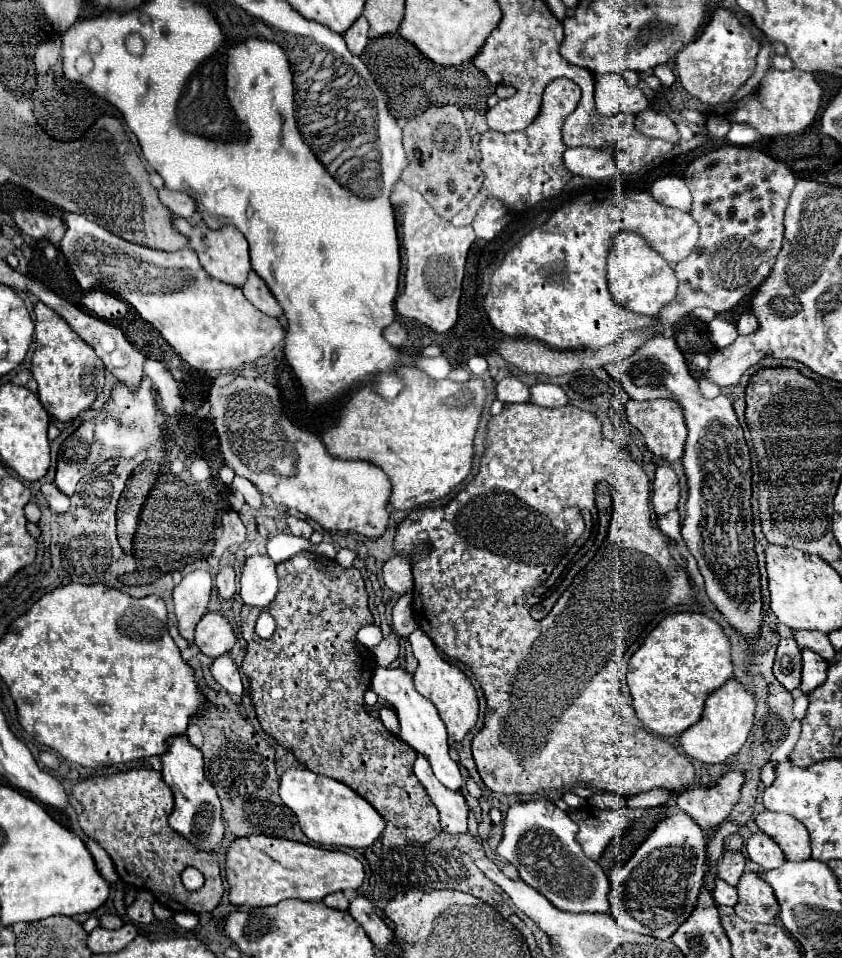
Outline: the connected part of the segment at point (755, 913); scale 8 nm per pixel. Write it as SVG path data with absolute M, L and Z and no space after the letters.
M745 873L737 885L739 901L735 913L749 923L771 923L779 913L773 889L757 873Z

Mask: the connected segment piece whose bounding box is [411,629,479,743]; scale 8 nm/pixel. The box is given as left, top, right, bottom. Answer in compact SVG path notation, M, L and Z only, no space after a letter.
M421 629L411 633L411 647L413 647L415 659L419 661L419 665L417 665L415 673L413 673L415 689L437 707L439 717L443 719L443 723L447 727L449 739L459 743L467 735L467 731L475 725L475 721L477 721L479 703L477 703L475 689L473 689L471 681L467 679L467 675L457 665L451 665L443 657L439 657L439 653L433 647L431 639Z

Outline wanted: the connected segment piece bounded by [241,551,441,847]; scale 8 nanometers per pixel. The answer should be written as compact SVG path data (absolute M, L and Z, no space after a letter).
M301 551L277 565L277 577L279 591L267 607L277 625L271 639L261 639L255 633L255 623L263 609L249 605L241 607L241 635L247 641L241 671L249 677L249 695L263 731L279 745L293 751L293 755L313 773L337 779L367 799L387 821L387 827L381 833L381 843L385 847L429 843L433 837L441 835L441 827L437 807L429 803L429 795L425 795L425 789L413 775L417 753L405 741L389 733L381 719L373 719L365 711L363 695L369 689L377 663L373 653L357 641L357 631L363 625L373 623L359 569L345 569L335 559L321 557L313 551Z

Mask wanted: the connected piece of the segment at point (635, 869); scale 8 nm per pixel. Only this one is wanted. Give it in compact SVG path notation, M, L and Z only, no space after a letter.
M687 813L663 819L633 857L611 871L611 915L625 931L669 939L695 907L705 877L705 855L705 835Z

